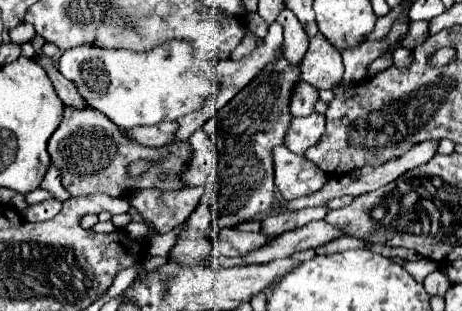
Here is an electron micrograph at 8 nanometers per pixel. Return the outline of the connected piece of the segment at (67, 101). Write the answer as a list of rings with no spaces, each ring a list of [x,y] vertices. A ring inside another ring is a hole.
[[[36,36],[36,38],[32,40],[32,46],[34,46],[34,50],[36,50],[36,62],[48,72],[48,76],[50,76],[50,80],[52,80],[52,84],[54,84],[54,90],[56,90],[58,98],[62,100],[62,104],[64,104],[64,106],[72,106],[72,108],[86,108],[86,100],[78,94],[76,86],[58,72],[58,68],[54,66],[54,62],[52,62],[50,58],[46,58],[46,56],[40,54],[40,48],[44,46],[44,40],[42,40],[40,36]]]

